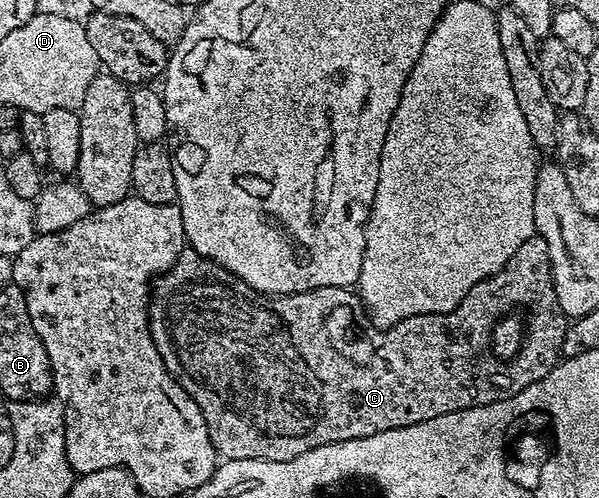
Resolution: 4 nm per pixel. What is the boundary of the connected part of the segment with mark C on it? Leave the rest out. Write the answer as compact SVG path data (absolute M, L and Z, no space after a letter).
M535 234L526 242L522 242L518 250L514 250L514 254L504 263L503 268L478 282L478 286L474 286L474 290L470 290L470 294L466 294L466 298L462 298L462 302L454 310L411 316L386 329L372 323L363 300L351 287L322 286L309 292L268 296L265 292L254 290L249 284L242 282L242 278L230 274L230 270L198 254L191 246L185 247L178 262L174 262L174 266L170 266L170 270L155 281L148 301L148 325L152 331L154 346L158 354L162 354L168 373L180 383L186 394L194 398L194 402L198 402L198 410L202 410L202 418L206 418L210 442L224 460L286 462L290 458L298 458L298 454L306 454L306 450L314 450L330 442L366 438L382 430L414 426L418 422L426 422L442 414L461 412L467 408L486 406L490 402L510 398L518 394L518 390L526 390L530 382L538 382L538 378L546 378L546 374L550 374L550 370L561 359L560 347L569 323L569 317L565 316L564 311L558 306L558 298L554 294L548 247L544 239Z

